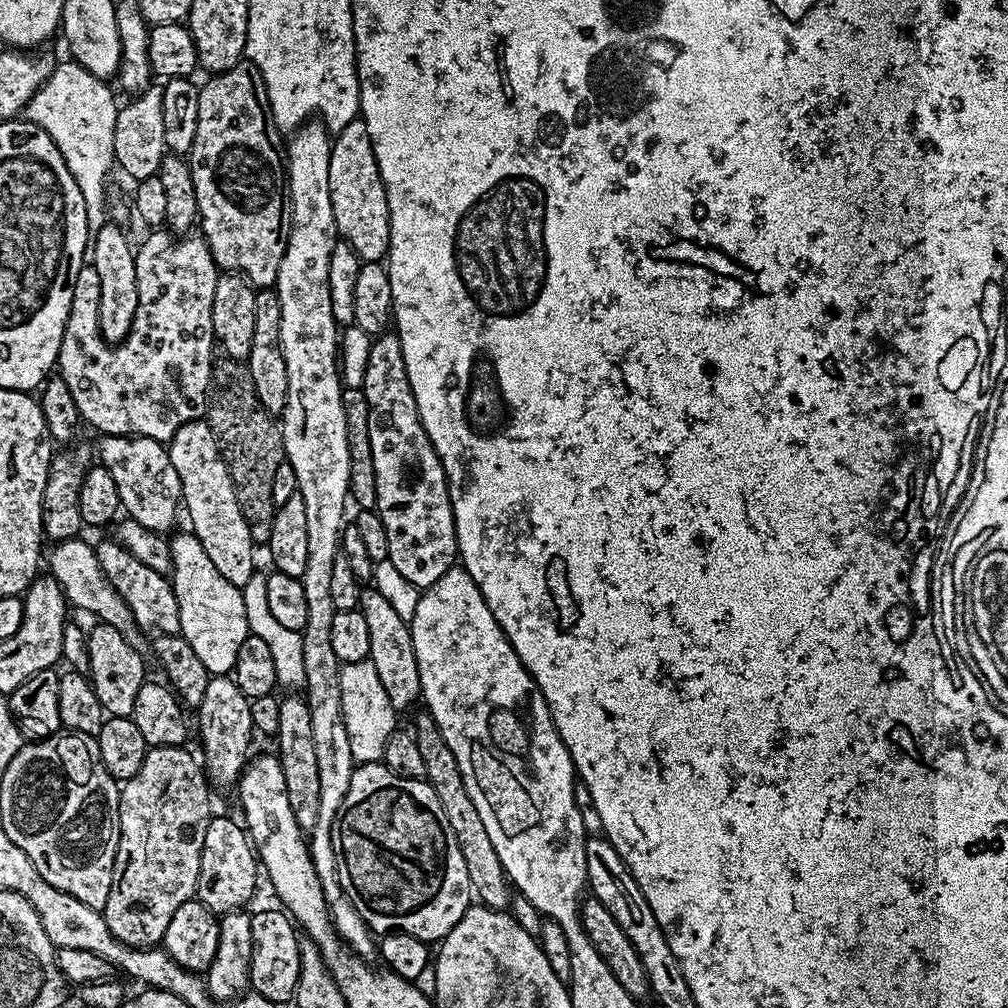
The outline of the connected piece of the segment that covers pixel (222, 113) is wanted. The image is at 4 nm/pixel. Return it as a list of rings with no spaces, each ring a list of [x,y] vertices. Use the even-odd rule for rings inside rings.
[[[241,62],[235,64],[230,70],[217,72],[200,88],[198,98],[198,130],[194,134],[194,146],[186,159],[190,166],[190,174],[194,174],[194,194],[198,194],[198,228],[202,233],[205,243],[209,246],[209,252],[213,256],[216,267],[224,272],[239,272],[252,283],[257,290],[268,290],[275,285],[278,278],[278,266],[286,254],[288,235],[292,229],[292,204],[288,201],[288,170],[285,157],[282,155],[282,133],[272,120],[272,107],[266,94],[266,82],[262,82],[262,74],[253,64]]]

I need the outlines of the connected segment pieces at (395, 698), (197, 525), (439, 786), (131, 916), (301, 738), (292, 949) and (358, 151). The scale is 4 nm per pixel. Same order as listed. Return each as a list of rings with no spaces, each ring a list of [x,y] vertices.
[[[368,587],[360,593],[359,609],[370,629],[368,659],[371,660],[374,670],[378,670],[378,682],[382,690],[386,690],[386,698],[390,698],[390,706],[398,714],[404,714],[421,699],[418,658],[414,658],[414,642],[409,621],[400,617],[399,610],[382,593]]]
[[[203,419],[183,424],[172,435],[167,450],[174,470],[178,470],[182,504],[186,512],[188,508],[191,531],[195,532],[198,542],[202,542],[202,550],[210,554],[210,562],[214,562],[218,574],[236,588],[244,589],[257,567],[252,557],[254,545],[246,518],[242,518],[242,510],[238,510],[232,479],[210,426]]]
[[[421,714],[416,720],[414,735],[418,742],[418,750],[422,753],[422,762],[426,762],[424,779],[438,794],[438,802],[442,802],[442,810],[446,814],[446,822],[450,822],[450,830],[454,830],[454,838],[458,841],[458,850],[462,850],[462,858],[466,861],[466,874],[472,884],[475,899],[483,907],[504,910],[510,903],[510,881],[504,874],[504,867],[490,843],[490,834],[486,834],[486,825],[478,815],[478,809],[466,794],[466,782],[462,782],[462,770],[458,770],[458,762],[450,751],[450,746],[442,738],[434,718]]]
[[[174,746],[149,747],[138,774],[134,774],[134,778],[123,781],[120,790],[120,837],[118,838],[116,857],[114,858],[110,898],[106,898],[106,906],[102,910],[102,915],[110,934],[114,934],[114,938],[118,938],[123,944],[128,944],[132,948],[150,948],[159,945],[166,934],[166,926],[170,926],[170,918],[174,918],[174,910],[178,910],[178,906],[182,906],[182,902],[193,899],[196,894],[196,879],[198,878],[198,866],[202,854],[202,842],[206,842],[206,826],[212,821],[214,809],[212,809],[212,800],[208,797],[210,785],[201,761],[197,757],[195,760],[187,752],[188,750],[184,746],[179,748]]]
[[[303,695],[284,696],[280,702],[278,710],[278,734],[274,738],[276,744],[275,751],[280,758],[282,766],[282,778],[286,778],[286,798],[290,798],[290,810],[294,810],[294,818],[302,830],[311,830],[314,822],[318,822],[318,801],[319,787],[318,782],[318,762],[314,747],[314,734],[310,723],[310,706]]]
[[[268,908],[265,912],[255,912],[251,913],[252,918],[252,929],[254,930],[254,954],[252,955],[252,961],[250,962],[250,988],[251,991],[262,994],[266,998],[270,998],[278,1006],[284,1006],[284,1003],[291,1001],[296,994],[296,987],[298,986],[298,978],[300,977],[300,942],[301,937],[298,935],[298,928],[295,923],[290,919],[287,911],[279,910],[280,912],[275,912],[274,909]]]
[[[362,118],[350,121],[346,126],[342,126],[342,130],[335,133],[332,149],[330,150],[330,202],[334,206],[334,222],[336,223],[336,235],[341,240],[345,240],[354,250],[354,254],[358,254],[361,262],[380,262],[387,257],[388,248],[390,246],[390,210],[388,209],[388,199],[386,198],[386,190],[384,183],[380,177],[378,170],[378,162],[374,154],[374,142],[370,142],[370,130],[366,130],[366,122]]]

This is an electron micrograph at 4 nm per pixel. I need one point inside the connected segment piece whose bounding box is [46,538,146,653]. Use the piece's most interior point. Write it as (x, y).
(75, 566)

